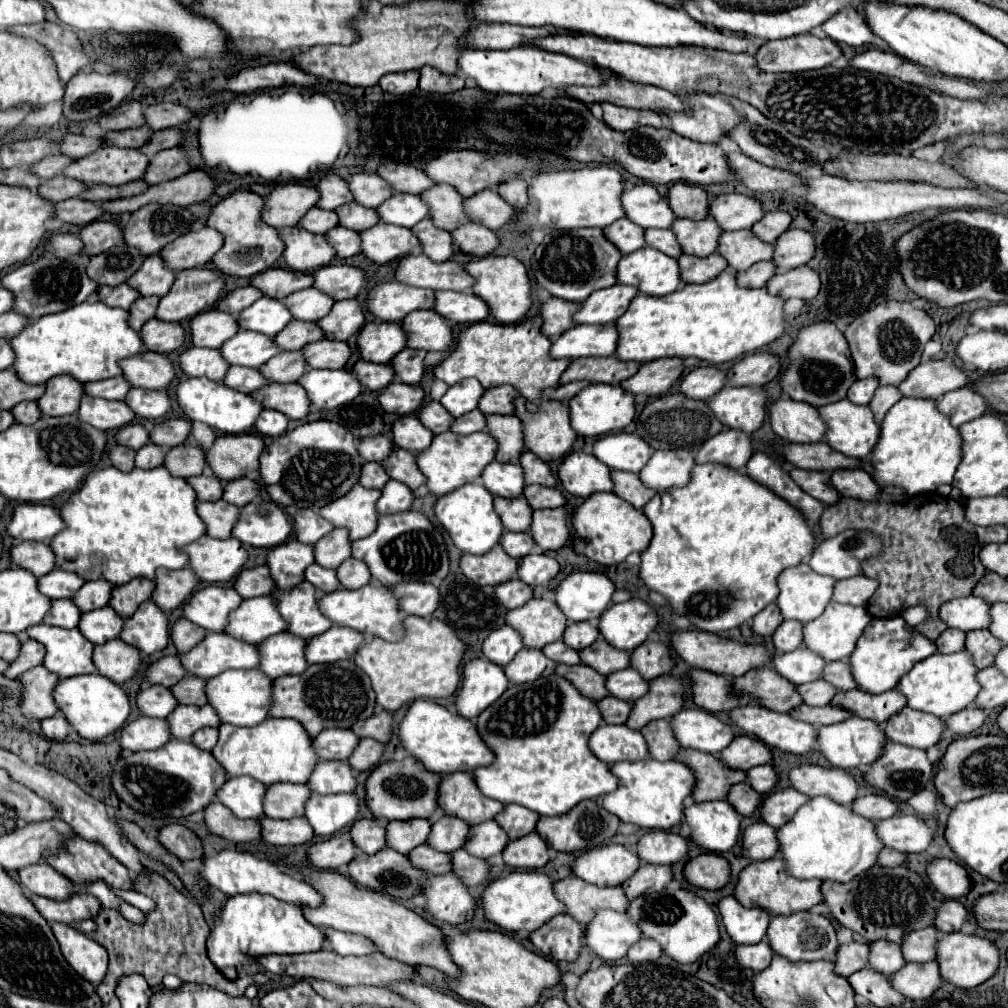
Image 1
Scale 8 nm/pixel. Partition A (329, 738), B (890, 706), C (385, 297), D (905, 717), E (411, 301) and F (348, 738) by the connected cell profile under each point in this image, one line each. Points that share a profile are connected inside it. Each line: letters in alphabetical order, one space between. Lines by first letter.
A F
B
C E
D

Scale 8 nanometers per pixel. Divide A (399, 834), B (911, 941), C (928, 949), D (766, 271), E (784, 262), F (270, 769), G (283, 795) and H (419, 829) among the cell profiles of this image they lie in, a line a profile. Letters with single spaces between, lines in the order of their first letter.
A H
B C
D
E
F
G

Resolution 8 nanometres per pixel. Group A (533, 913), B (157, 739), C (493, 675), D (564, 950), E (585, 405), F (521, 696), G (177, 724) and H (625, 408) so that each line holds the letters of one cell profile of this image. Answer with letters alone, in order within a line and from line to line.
A
B
C
D
E H
F
G

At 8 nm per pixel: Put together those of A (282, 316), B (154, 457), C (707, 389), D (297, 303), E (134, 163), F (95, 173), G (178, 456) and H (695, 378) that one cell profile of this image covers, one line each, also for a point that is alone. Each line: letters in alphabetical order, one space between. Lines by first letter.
A
B
C H
D
E F
G

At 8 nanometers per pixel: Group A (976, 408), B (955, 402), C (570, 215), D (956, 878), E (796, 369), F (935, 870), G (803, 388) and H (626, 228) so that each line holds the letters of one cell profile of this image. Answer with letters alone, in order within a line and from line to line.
A B
C
D F
E G
H

